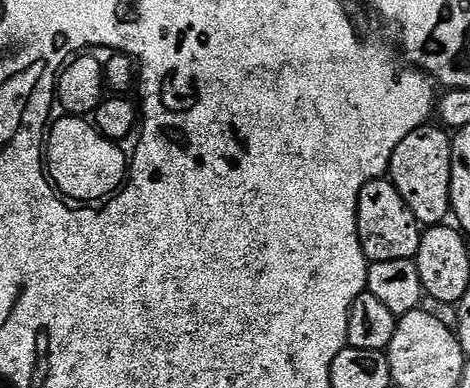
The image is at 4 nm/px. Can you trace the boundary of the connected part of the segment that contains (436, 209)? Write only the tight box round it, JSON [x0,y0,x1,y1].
[389,123,453,227]

